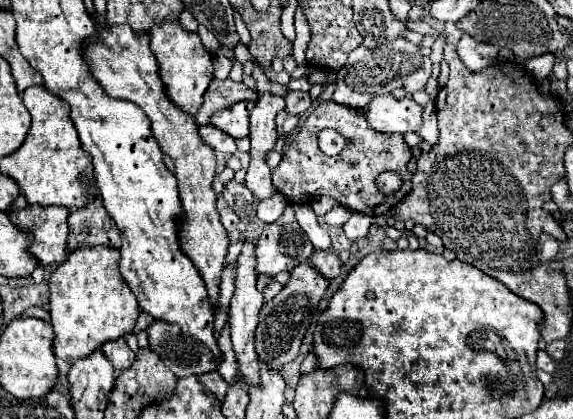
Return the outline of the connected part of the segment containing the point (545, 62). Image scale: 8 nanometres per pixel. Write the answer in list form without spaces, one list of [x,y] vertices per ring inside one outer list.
[[[549,53],[532,57],[529,61],[525,62],[527,72],[531,73],[532,77],[540,82],[548,78],[552,72],[554,64],[551,64],[551,57]]]

